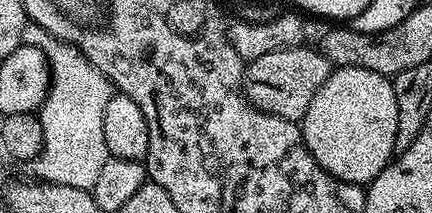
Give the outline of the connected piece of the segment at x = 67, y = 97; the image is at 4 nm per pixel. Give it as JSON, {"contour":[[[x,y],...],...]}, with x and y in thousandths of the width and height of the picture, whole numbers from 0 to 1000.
{"contour":[[[67,99],[58,117],[53,197],[65,221],[95,230],[95,249],[109,258],[118,310],[118,408],[109,423],[104,474],[86,526],[100,610],[100,695],[83,746],[69,751],[67,784],[81,817],[74,826],[102,859],[208,887],[215,850],[225,850],[225,808],[234,798],[234,775],[243,775],[243,756],[252,742],[243,681],[238,554],[243,549],[243,493],[252,493],[262,441],[259,399],[167,202],[153,202],[104,155],[95,117]]]}

